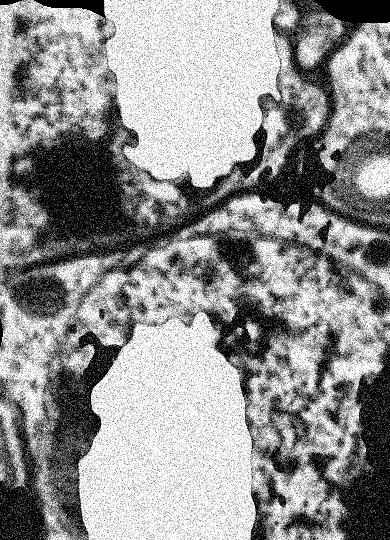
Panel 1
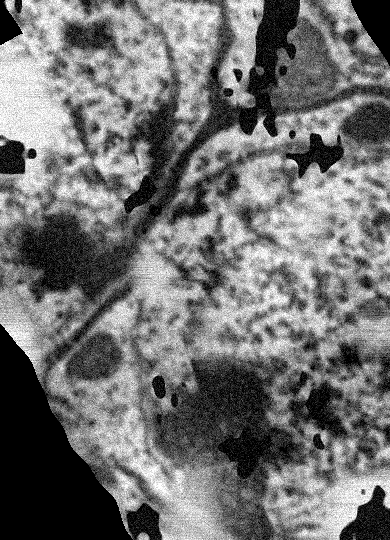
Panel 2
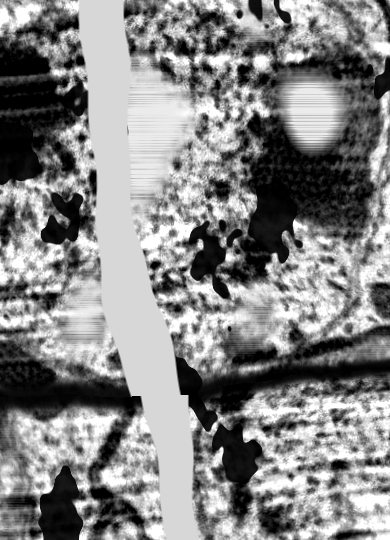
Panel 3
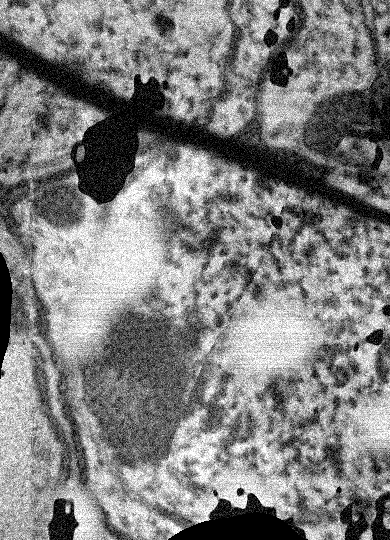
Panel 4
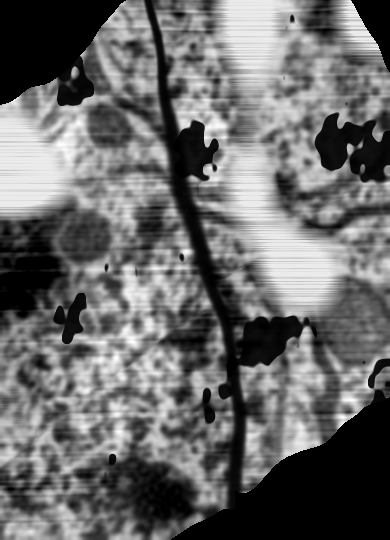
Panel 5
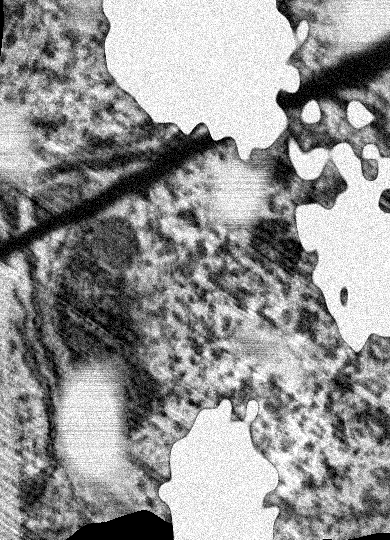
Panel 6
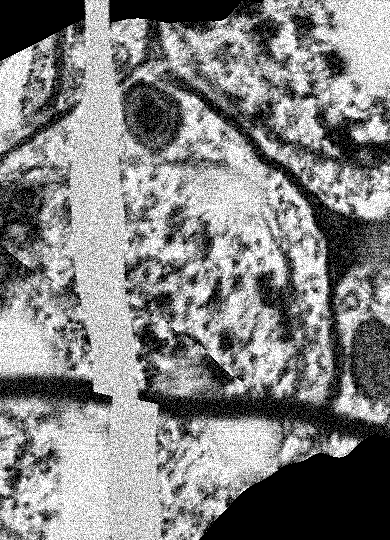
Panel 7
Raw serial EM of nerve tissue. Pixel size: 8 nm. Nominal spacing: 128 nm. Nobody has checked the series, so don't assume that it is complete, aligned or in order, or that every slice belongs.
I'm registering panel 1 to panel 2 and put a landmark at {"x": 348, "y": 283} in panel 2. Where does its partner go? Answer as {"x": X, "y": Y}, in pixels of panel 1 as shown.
{"x": 289, "y": 395}

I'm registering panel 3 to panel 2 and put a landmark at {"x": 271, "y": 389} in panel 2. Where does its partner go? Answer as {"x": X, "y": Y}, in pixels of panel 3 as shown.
{"x": 251, "y": 153}

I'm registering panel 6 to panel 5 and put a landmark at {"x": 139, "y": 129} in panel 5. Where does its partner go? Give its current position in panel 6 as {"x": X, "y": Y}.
{"x": 77, "y": 179}

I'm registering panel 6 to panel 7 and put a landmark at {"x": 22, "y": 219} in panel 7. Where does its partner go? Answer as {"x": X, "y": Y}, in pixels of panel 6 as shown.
{"x": 99, "y": 286}

